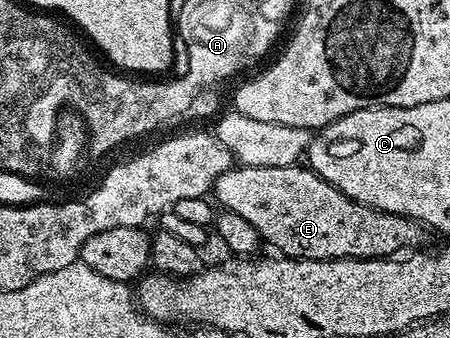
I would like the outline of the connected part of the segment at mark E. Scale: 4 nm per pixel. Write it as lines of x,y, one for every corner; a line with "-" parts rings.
234,166
219,174
213,183
211,196
221,208
231,210
231,214
239,214
239,218
251,222
258,237
264,243
266,240
271,247
278,248
282,257
294,260
384,260
396,257
402,250
420,249
427,235
425,225
418,220
387,214
355,202
319,178
308,166

